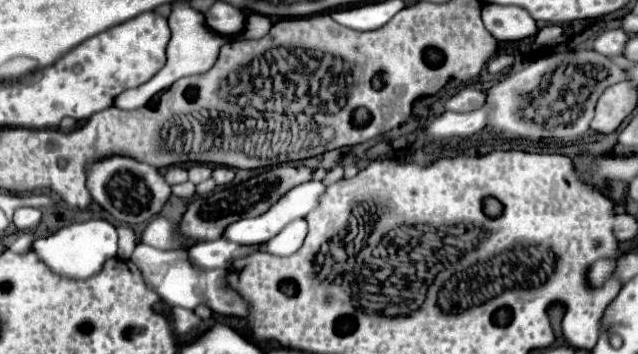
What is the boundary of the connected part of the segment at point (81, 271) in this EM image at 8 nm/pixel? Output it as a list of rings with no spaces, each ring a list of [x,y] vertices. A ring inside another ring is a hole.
[[[94,219],[94,221],[84,221],[84,223],[74,223],[68,227],[62,227],[60,231],[36,239],[32,243],[32,251],[38,255],[38,259],[56,275],[66,277],[66,279],[76,279],[84,281],[94,277],[96,273],[102,271],[106,259],[116,257],[118,251],[118,235],[116,227],[110,225],[104,219]]]

